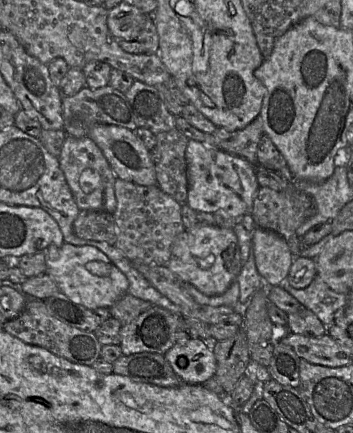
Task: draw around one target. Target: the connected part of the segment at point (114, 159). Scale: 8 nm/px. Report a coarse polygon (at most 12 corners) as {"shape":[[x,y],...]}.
{"shape":[[98,124],[87,136],[117,178],[157,185],[156,164],[135,131]]}

